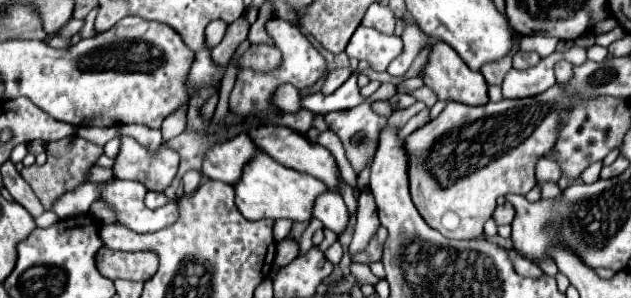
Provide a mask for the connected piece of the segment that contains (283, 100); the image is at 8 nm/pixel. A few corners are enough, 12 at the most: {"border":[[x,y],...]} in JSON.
{"border":[[292,85],[274,93],[274,103],[286,113],[298,113],[300,93]]}

